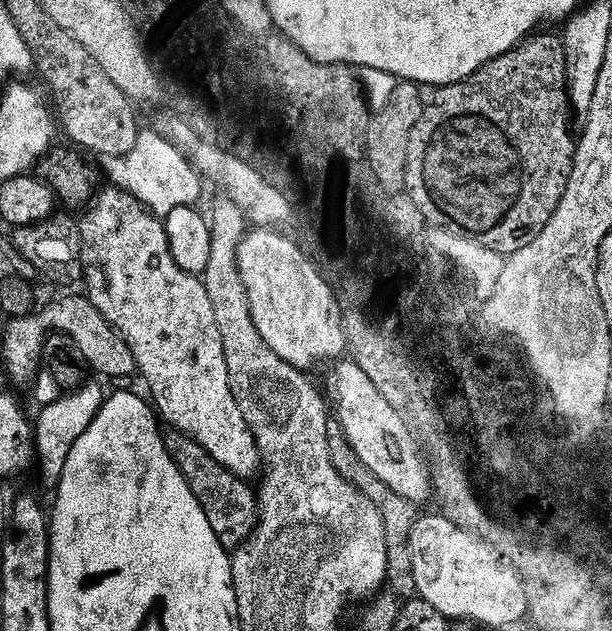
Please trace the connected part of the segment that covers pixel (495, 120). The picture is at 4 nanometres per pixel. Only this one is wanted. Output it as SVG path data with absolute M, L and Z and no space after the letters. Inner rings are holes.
M531 35L518 47L505 52L500 58L488 62L480 70L476 70L459 84L448 84L437 89L438 97L429 105L434 110L434 124L430 124L430 152L426 152L426 180L430 180L430 188L434 188L434 196L438 196L438 204L462 224L462 228L470 228L469 239L494 252L509 254L528 246L542 232L543 226L550 221L550 214L555 203L562 199L562 189L568 186L568 178L574 169L576 136L570 133L570 94L568 91L568 73L566 70L566 45L554 36Z

